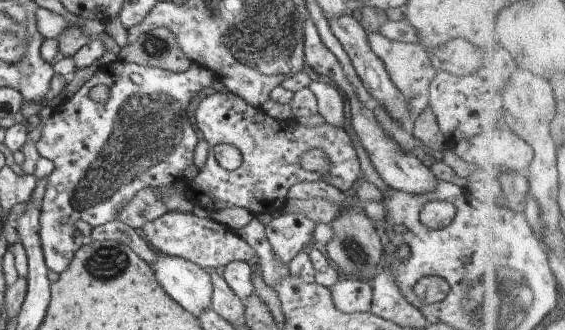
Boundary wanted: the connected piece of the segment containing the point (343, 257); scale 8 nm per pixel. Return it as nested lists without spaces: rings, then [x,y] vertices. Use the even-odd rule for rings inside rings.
[[[343,209],[332,222],[333,236],[326,244],[329,258],[346,273],[364,278],[373,278],[381,269],[381,259],[384,253],[381,238],[372,220],[364,213]]]

